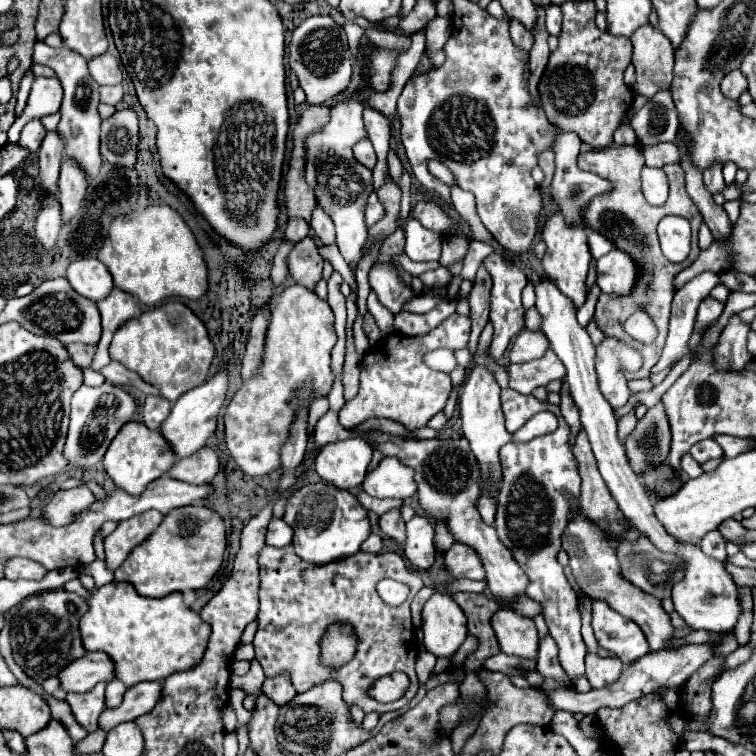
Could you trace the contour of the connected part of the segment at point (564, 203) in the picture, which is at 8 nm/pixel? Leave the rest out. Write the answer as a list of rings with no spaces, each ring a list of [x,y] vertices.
[[[559,132],[557,140],[553,144],[557,170],[555,170],[555,176],[553,176],[553,192],[551,194],[553,194],[555,202],[559,204],[559,208],[563,210],[563,214],[567,216],[567,220],[575,220],[575,222],[581,222],[579,220],[579,208],[583,208],[583,204],[587,204],[587,200],[591,200],[593,196],[613,190],[613,184],[609,180],[579,170],[579,166],[577,166],[579,148],[581,148],[581,140],[573,132],[567,132],[567,134]]]

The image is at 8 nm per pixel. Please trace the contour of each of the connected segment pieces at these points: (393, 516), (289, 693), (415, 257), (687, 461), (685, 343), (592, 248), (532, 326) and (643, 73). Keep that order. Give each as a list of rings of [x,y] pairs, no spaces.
[[[389,510],[379,518],[379,528],[385,536],[393,538],[397,544],[403,544],[405,540],[405,522],[399,516],[399,510]]]
[[[281,672],[277,676],[271,676],[271,678],[265,678],[263,682],[263,688],[267,688],[267,696],[271,696],[275,700],[275,704],[287,704],[291,698],[295,698],[297,690],[295,686],[291,684],[289,680],[289,674],[287,672]]]
[[[409,218],[403,230],[407,236],[405,254],[413,262],[439,260],[441,256],[441,236],[439,234],[425,229],[415,218]]]
[[[689,453],[685,454],[681,459],[681,469],[689,478],[696,478],[703,473],[701,465],[697,463]]]
[[[701,272],[699,276],[685,282],[673,298],[671,318],[669,318],[669,334],[659,362],[651,368],[651,373],[658,373],[671,368],[675,362],[689,354],[689,338],[695,328],[699,302],[709,296],[715,284],[721,282],[721,276],[715,272]]]
[[[589,232],[587,242],[589,242],[589,252],[591,252],[593,258],[601,258],[607,252],[611,252],[611,248],[613,248],[613,242],[609,238],[605,238],[603,234],[599,234],[599,232]]]
[[[533,306],[533,308],[529,308],[529,310],[525,310],[525,314],[523,314],[523,326],[527,328],[527,330],[541,330],[541,322],[543,322],[543,318],[541,318],[541,314],[537,312],[537,308]]]
[[[651,24],[637,28],[631,36],[633,42],[633,66],[637,70],[635,92],[651,98],[659,90],[671,86],[673,46]]]

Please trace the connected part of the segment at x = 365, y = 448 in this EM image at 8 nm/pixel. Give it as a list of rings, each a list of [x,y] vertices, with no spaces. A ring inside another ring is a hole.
[[[363,438],[333,442],[317,454],[315,470],[325,482],[349,490],[365,480],[371,454],[373,448]]]

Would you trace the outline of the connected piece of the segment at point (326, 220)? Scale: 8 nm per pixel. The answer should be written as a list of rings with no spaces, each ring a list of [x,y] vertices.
[[[317,206],[315,212],[313,212],[313,218],[311,218],[311,228],[315,232],[315,236],[325,244],[333,244],[335,242],[335,228],[331,224],[331,218]]]

